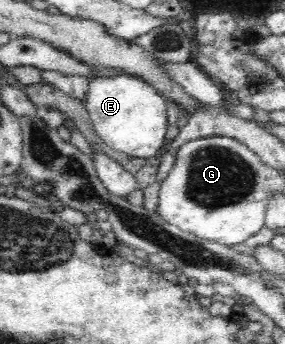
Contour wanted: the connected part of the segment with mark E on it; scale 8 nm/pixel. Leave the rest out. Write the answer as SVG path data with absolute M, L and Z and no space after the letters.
M126 74L110 78L92 77L83 102L94 132L116 152L147 159L154 157L164 145L168 102L147 82Z

